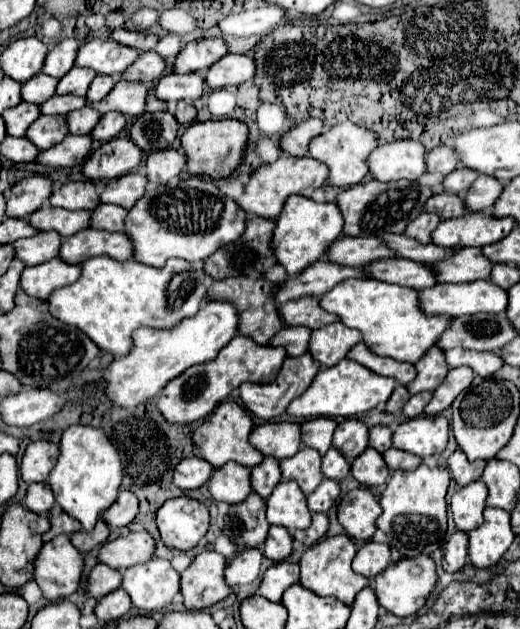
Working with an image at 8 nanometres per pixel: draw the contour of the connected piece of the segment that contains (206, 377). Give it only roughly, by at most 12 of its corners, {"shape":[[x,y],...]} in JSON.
{"shape":[[234,336],[170,380],[158,410],[206,418],[242,382],[270,384],[286,350]]}

